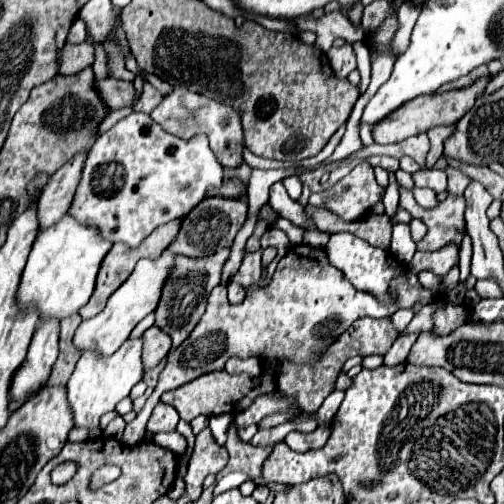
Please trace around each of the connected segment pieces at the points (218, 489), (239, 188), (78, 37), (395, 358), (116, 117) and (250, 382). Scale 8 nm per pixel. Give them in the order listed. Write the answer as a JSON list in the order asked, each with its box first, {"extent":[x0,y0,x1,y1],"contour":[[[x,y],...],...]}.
[{"extent":[214,472,262,496],"contour":[[[232,472],[232,474],[226,474],[226,476],[214,486],[214,496],[222,494],[222,492],[226,492],[226,490],[230,490],[230,488],[238,488],[238,486],[240,486],[242,482],[246,482],[246,480],[252,480],[252,482],[256,482],[256,484],[262,484],[260,478],[248,478],[244,472]]]},{"extent":[208,178,244,198],"contour":[[[224,178],[222,188],[216,188],[216,190],[212,190],[212,192],[208,192],[208,194],[218,194],[218,196],[228,196],[228,198],[238,198],[242,192],[244,192],[244,186],[242,186],[242,182],[240,182],[238,178],[232,178],[232,180],[226,180],[226,178]]]},{"extent":[67,17,86,44],"contour":[[[77,17],[70,28],[67,37],[67,43],[79,44],[84,42],[85,39],[86,39],[85,23],[80,19],[80,17]]]},{"extent":[384,334,416,364],"contour":[[[416,334],[400,336],[400,338],[392,344],[392,348],[384,354],[384,364],[400,364],[400,362],[406,362],[406,356],[408,356],[414,340],[416,340]]]},{"extent":[98,107,133,136],"contour":[[[124,107],[118,110],[114,110],[108,114],[108,116],[101,122],[98,128],[98,136],[108,131],[116,122],[121,120],[123,117],[130,115],[133,112],[132,107]]]},{"extent":[162,370,276,422],"contour":[[[226,370],[220,372],[212,372],[208,376],[200,376],[196,380],[192,380],[190,384],[184,384],[176,390],[164,392],[162,400],[166,404],[172,404],[180,418],[190,422],[192,418],[196,418],[198,414],[204,416],[216,416],[216,414],[236,414],[240,410],[244,410],[260,392],[268,392],[268,388],[276,386],[276,380],[270,374],[262,374],[258,378],[250,378],[246,374],[228,374]]]}]

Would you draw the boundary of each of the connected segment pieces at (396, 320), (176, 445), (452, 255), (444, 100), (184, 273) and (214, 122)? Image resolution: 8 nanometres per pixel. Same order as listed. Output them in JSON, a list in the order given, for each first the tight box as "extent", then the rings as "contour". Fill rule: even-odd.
[{"extent":[390,310,414,332],"contour":[[[398,310],[398,312],[394,312],[394,314],[390,316],[390,320],[392,320],[394,328],[396,328],[398,332],[402,332],[402,330],[410,324],[412,316],[414,316],[414,310]]]},{"extent":[154,432,188,458],"contour":[[[160,432],[160,434],[156,434],[156,436],[154,436],[154,442],[156,442],[158,446],[168,448],[168,450],[170,450],[170,452],[174,452],[178,458],[184,458],[186,448],[188,448],[188,444],[186,444],[184,436],[180,436],[178,432],[170,432],[170,434]]]},{"extent":[412,242,460,276],"contour":[[[454,242],[442,246],[440,250],[434,250],[434,252],[418,250],[412,258],[412,270],[414,272],[430,270],[438,276],[446,276],[454,266],[458,266],[458,252],[460,252],[460,248]]]},{"extent":[372,76,492,144],"contour":[[[482,76],[474,84],[460,88],[460,90],[448,90],[448,92],[442,92],[442,94],[418,96],[416,100],[410,100],[408,104],[404,104],[404,108],[398,108],[396,112],[392,112],[392,116],[386,116],[380,124],[376,124],[376,128],[372,132],[374,140],[378,144],[392,144],[392,142],[402,142],[410,136],[420,134],[420,132],[428,132],[430,128],[436,128],[436,126],[456,124],[460,120],[460,116],[464,116],[474,106],[476,96],[482,94],[488,80],[492,80],[492,76]]]},{"extent":[154,248,228,348],"contour":[[[224,248],[216,256],[210,256],[204,260],[192,260],[192,258],[184,258],[184,256],[174,258],[172,272],[162,286],[162,296],[160,296],[160,302],[154,310],[156,326],[172,338],[174,348],[178,348],[190,336],[196,322],[204,314],[208,294],[220,282],[220,270],[222,270],[222,264],[226,258],[228,258],[228,248]]]},{"extent":[150,88,242,166],"contour":[[[184,88],[174,90],[172,94],[164,96],[160,106],[156,106],[150,114],[168,134],[190,138],[194,134],[206,134],[210,140],[210,148],[216,152],[222,166],[238,166],[242,162],[242,126],[240,126],[240,114],[236,114],[234,108],[224,106],[216,100],[208,100],[206,96],[200,96],[196,92],[184,92]]]}]

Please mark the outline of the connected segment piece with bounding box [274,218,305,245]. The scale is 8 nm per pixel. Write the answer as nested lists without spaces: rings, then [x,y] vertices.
[[[279,218],[274,226],[278,226],[278,228],[286,232],[292,244],[296,245],[302,243],[305,233],[303,228],[294,225],[285,218]]]

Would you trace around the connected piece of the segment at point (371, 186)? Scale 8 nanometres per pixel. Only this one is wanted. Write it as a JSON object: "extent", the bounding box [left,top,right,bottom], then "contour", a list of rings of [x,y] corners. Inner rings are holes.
{"extent":[310,160,384,222],"contour":[[[364,160],[330,190],[312,194],[310,204],[328,208],[344,222],[354,222],[364,218],[374,204],[382,202],[382,198],[384,188],[372,178],[372,166]]]}

